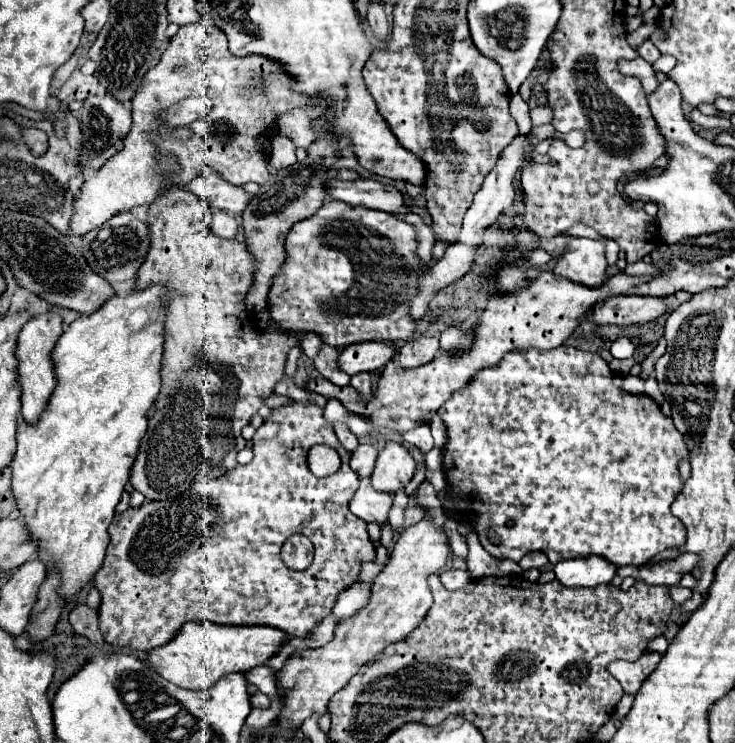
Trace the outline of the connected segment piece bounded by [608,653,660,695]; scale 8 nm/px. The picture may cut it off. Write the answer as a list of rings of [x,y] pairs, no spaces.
[[[644,653],[634,663],[614,661],[614,663],[610,663],[608,671],[620,681],[624,693],[636,695],[638,689],[640,689],[640,685],[644,683],[644,679],[656,669],[658,663],[660,663],[660,655],[658,653]]]

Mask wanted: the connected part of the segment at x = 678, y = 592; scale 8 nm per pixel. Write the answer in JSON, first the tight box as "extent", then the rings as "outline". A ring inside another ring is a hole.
{"extent":[668,585,692,605],"outline":[[[680,585],[670,587],[670,589],[668,589],[668,593],[670,593],[670,597],[674,599],[674,603],[678,603],[678,605],[682,605],[682,603],[684,603],[686,599],[690,599],[690,595],[692,595],[692,591],[690,591],[690,589],[680,587]]]}

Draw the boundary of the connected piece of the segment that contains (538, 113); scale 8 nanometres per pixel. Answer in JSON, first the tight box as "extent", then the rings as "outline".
{"extent":[530,107,550,125],"outline":[[[536,107],[530,111],[530,117],[532,117],[532,125],[550,123],[550,107]]]}

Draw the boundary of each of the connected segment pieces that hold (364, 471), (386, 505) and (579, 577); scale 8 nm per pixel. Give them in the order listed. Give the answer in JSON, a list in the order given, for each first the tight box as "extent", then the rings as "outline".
[{"extent":[350,445,378,477],"outline":[[[358,445],[350,457],[352,471],[356,471],[360,477],[370,477],[376,455],[378,455],[378,451],[372,445]]]},{"extent":[348,479,392,523],"outline":[[[362,479],[354,497],[348,501],[350,511],[366,523],[382,523],[388,519],[392,507],[392,495],[374,491],[370,479]]]},{"extent":[576,555,616,587],"outline":[[[598,555],[576,559],[576,587],[596,587],[600,583],[610,583],[614,575],[616,575],[614,563]]]}]

